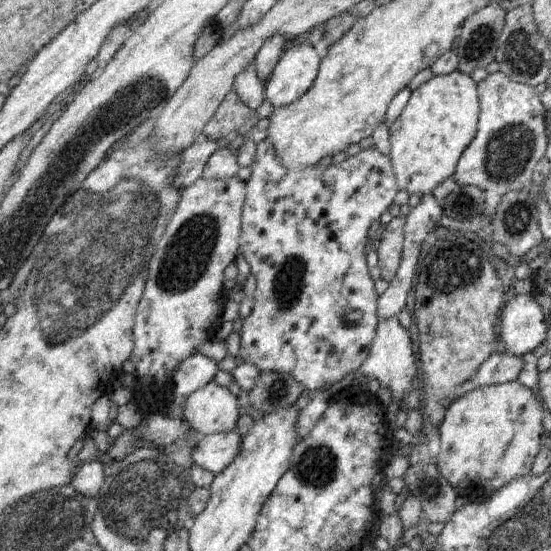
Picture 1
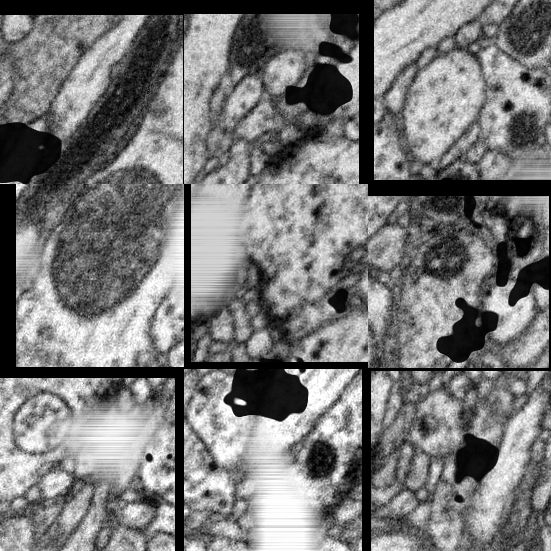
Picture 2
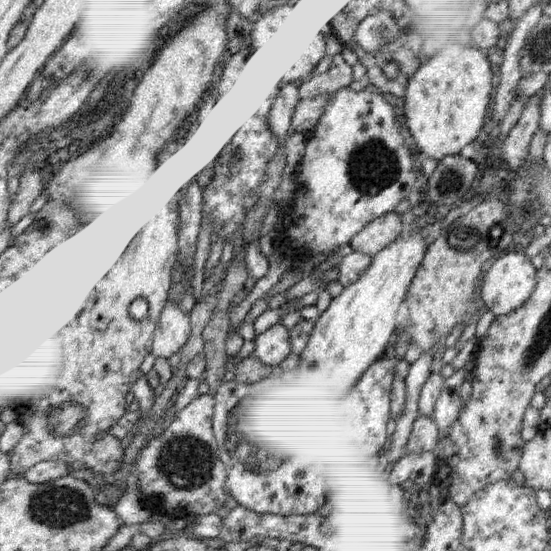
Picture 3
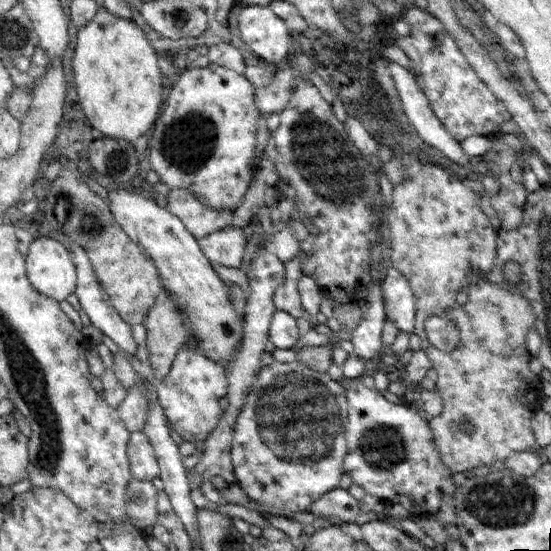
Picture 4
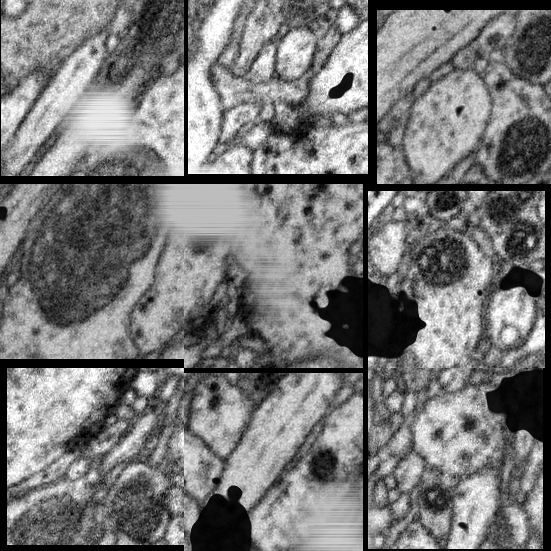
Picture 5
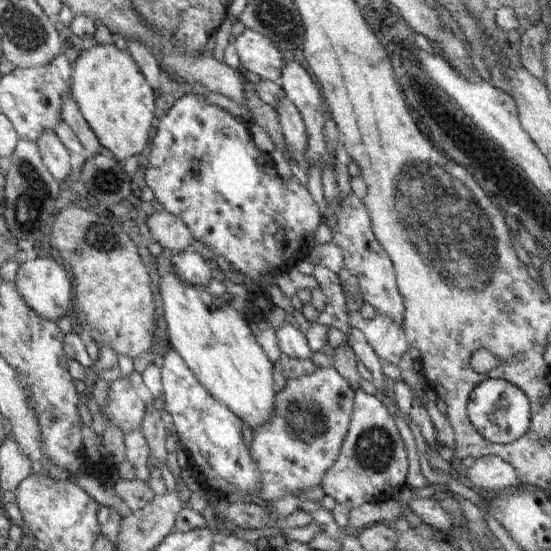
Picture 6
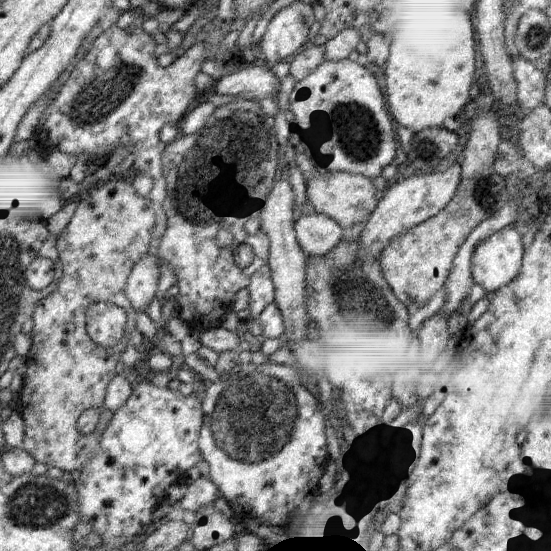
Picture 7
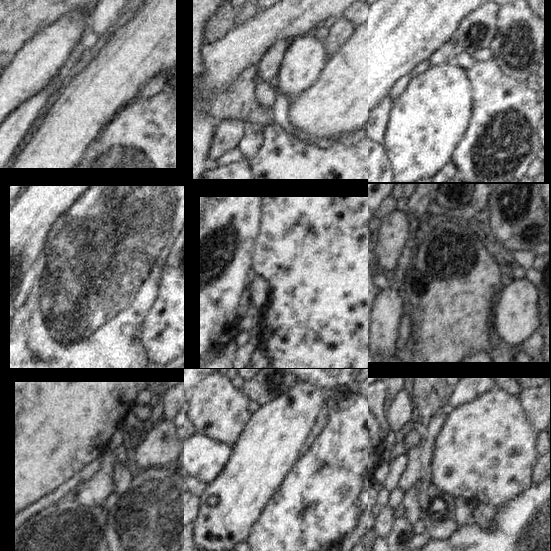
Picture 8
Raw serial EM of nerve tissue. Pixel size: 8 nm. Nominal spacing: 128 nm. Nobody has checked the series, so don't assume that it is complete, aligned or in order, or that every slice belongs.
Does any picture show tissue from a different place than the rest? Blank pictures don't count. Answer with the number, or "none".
none

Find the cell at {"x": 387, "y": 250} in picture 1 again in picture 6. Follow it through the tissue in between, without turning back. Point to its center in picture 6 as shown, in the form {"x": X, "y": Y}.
{"x": 171, "y": 233}

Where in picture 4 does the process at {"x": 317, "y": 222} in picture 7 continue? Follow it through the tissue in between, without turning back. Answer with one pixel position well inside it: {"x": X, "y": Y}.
{"x": 226, "y": 247}

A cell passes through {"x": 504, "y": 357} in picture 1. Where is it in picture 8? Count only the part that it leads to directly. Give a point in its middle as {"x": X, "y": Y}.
{"x": 480, "y": 382}

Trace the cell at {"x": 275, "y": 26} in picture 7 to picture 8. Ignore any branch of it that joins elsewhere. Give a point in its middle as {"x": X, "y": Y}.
{"x": 305, "y": 59}

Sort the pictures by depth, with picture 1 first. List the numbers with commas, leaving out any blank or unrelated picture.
1, 8, 5, 2, 6, 3, 4, 7

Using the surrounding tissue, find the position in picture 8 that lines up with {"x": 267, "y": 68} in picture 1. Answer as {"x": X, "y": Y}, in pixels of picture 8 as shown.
{"x": 276, "y": 63}

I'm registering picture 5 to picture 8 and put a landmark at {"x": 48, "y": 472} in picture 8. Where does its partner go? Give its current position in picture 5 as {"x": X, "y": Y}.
{"x": 41, "y": 451}

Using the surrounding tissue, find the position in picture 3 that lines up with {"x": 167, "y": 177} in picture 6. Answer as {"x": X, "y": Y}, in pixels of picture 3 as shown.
{"x": 394, "y": 188}

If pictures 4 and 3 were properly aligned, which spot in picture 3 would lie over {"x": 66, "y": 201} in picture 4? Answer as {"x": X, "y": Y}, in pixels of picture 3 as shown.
{"x": 492, "y": 209}

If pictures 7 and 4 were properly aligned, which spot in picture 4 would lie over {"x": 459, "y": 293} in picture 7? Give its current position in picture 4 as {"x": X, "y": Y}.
{"x": 91, "y": 293}

